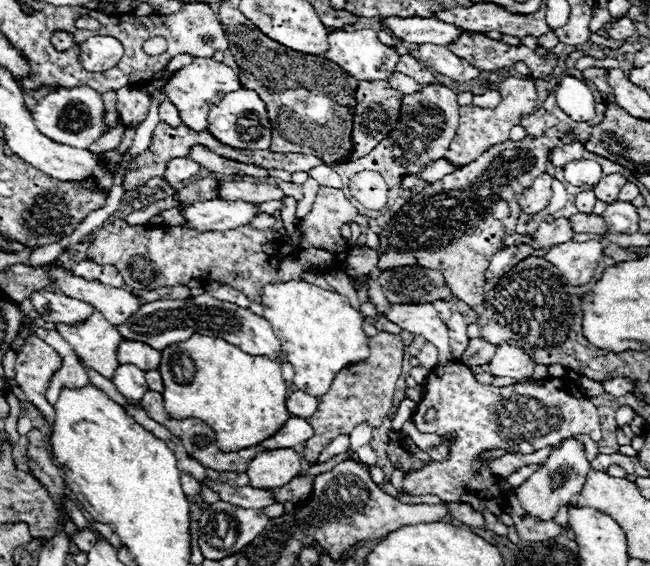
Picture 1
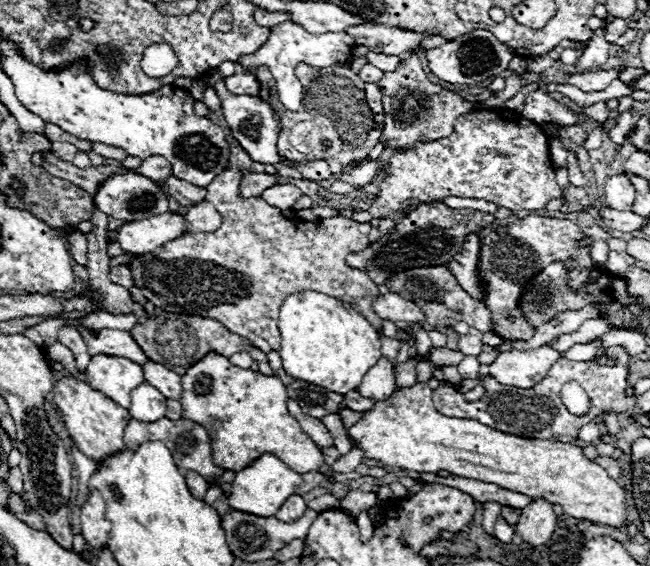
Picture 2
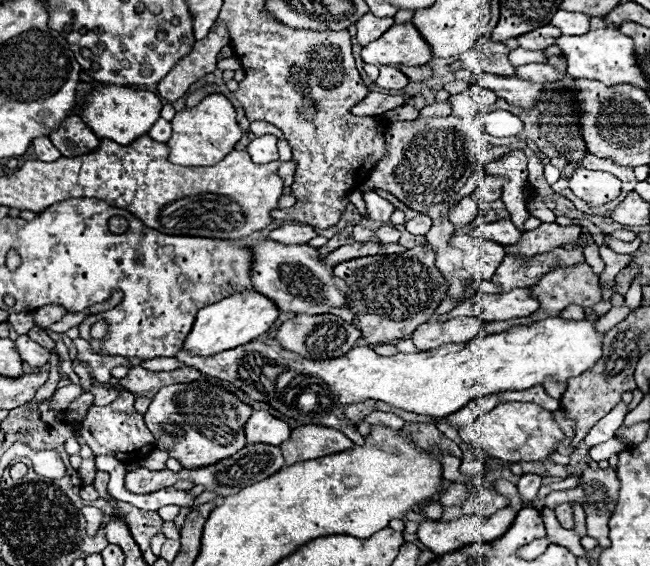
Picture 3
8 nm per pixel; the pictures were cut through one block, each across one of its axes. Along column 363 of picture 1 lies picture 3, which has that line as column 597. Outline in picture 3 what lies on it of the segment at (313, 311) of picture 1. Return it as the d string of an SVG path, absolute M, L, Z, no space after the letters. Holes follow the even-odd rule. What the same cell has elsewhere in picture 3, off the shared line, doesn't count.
M550 316L530 326L514 326L510 332L480 334L470 342L444 344L416 354L400 352L394 356L378 356L368 346L356 346L340 358L312 362L296 352L284 350L278 340L266 338L216 352L212 356L192 356L182 348L174 358L186 366L198 368L202 374L230 382L254 400L270 404L288 418L302 420L302 424L338 428L352 442L362 444L358 430L342 422L342 408L346 404L372 398L384 400L386 404L408 412L444 418L458 412L470 400L476 400L476 396L506 390L528 390L536 384L544 384L546 378L566 382L568 378L590 370L602 356L604 334L596 330L596 322L598 316L596 320L578 322ZM282 372L288 372L288 386L276 386Z

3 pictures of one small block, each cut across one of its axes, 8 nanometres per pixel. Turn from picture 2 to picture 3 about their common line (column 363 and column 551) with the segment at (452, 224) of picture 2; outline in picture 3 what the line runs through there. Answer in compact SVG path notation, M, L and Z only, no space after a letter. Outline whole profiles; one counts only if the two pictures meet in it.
M576 246L572 250L554 248L542 256L534 256L534 260L516 260L514 256L506 256L498 266L492 282L500 286L502 292L510 292L514 288L528 288L530 284L538 284L538 280L546 272L578 262L584 262L582 246Z

